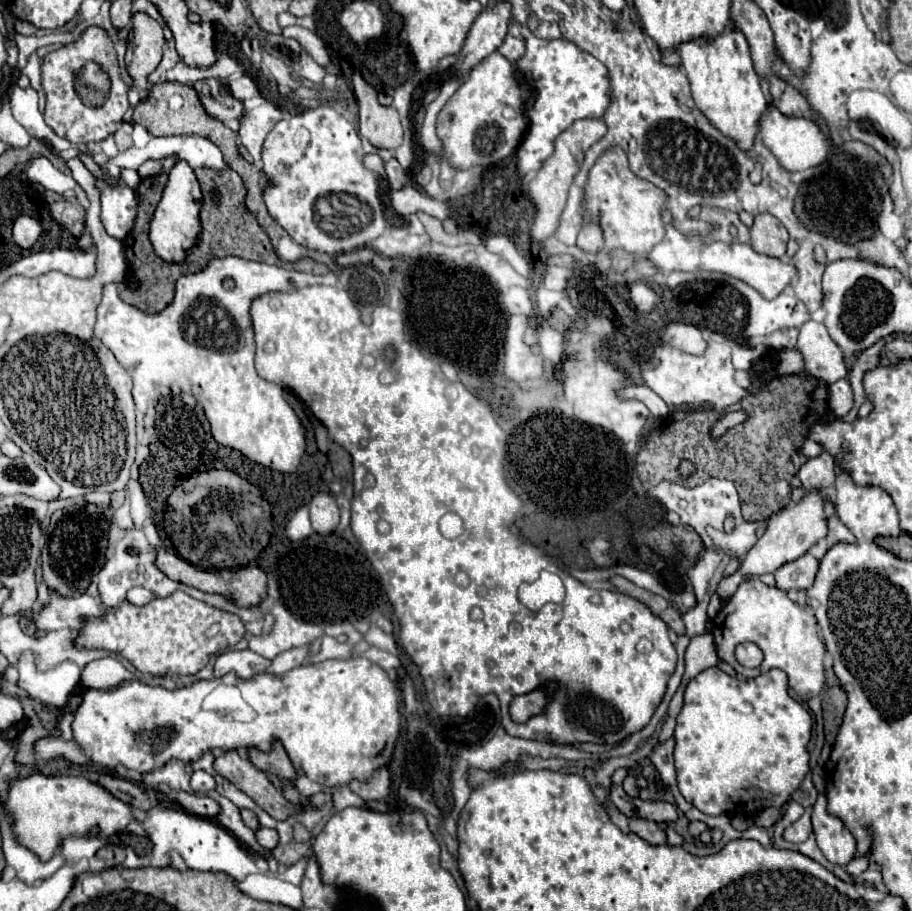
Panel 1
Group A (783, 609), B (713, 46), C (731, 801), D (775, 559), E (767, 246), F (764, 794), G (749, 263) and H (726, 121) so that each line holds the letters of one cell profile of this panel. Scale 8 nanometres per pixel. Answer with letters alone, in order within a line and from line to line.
A
B H
C F
D
E
G

